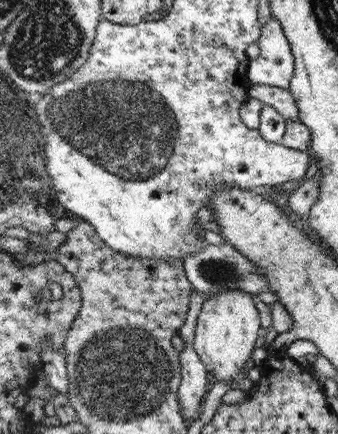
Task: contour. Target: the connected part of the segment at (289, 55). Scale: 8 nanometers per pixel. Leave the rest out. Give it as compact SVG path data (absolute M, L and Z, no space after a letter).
M273 16L262 25L262 35L256 43L260 47L260 54L251 60L250 79L252 84L271 86L289 90L294 79L295 59L293 48L283 31L282 24Z

